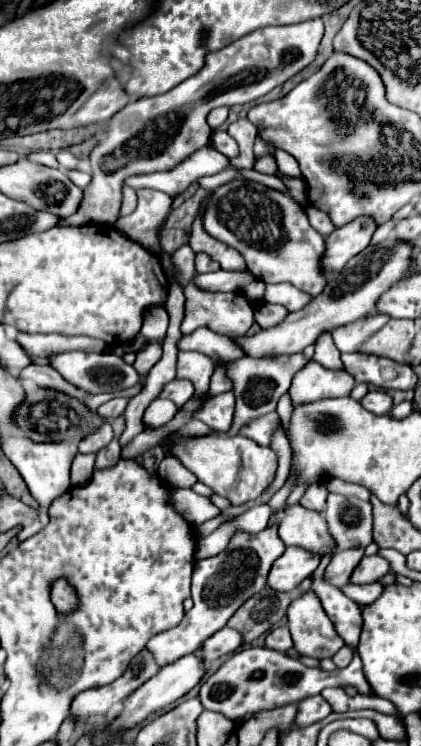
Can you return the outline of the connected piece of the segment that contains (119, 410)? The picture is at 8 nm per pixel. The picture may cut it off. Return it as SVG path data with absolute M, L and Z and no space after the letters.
M120 397L112 399L112 401L108 401L108 403L104 403L104 405L98 407L98 415L104 417L104 419L116 419L118 415L124 413L126 403L128 403L128 399L120 399Z

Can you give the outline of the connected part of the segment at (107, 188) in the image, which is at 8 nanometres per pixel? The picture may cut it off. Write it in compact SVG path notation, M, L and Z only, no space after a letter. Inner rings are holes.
M322 19L304 21L298 25L256 29L224 49L208 53L204 69L168 93L128 103L110 119L104 139L90 153L92 183L84 189L80 209L60 225L84 225L88 221L114 225L114 221L120 217L122 183L126 177L142 173L142 169L174 169L190 153L208 143L210 127L206 125L206 115L212 109L256 101L294 77L314 61L322 35ZM100 201L110 201L110 205L102 207Z

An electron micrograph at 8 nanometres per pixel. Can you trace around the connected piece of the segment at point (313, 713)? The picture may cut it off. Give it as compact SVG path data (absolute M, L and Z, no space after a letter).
M320 695L306 697L298 703L298 713L296 713L296 719L294 719L294 727L312 725L312 723L324 719L328 713L330 713L330 705Z

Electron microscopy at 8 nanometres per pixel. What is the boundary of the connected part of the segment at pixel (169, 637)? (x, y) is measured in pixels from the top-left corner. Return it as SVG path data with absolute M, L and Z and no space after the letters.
M278 525L266 527L260 533L236 531L238 535L230 537L230 543L224 549L224 553L218 553L208 559L200 559L196 563L194 573L192 573L194 607L184 613L184 619L176 627L162 631L160 635L152 635L152 639L148 641L148 649L154 653L158 665L164 667L196 651L210 635L214 635L218 629L222 629L228 623L228 619L236 613L236 609L246 599L256 595L266 585L266 577L268 577L272 563L286 549L282 539L278 537L276 527Z

